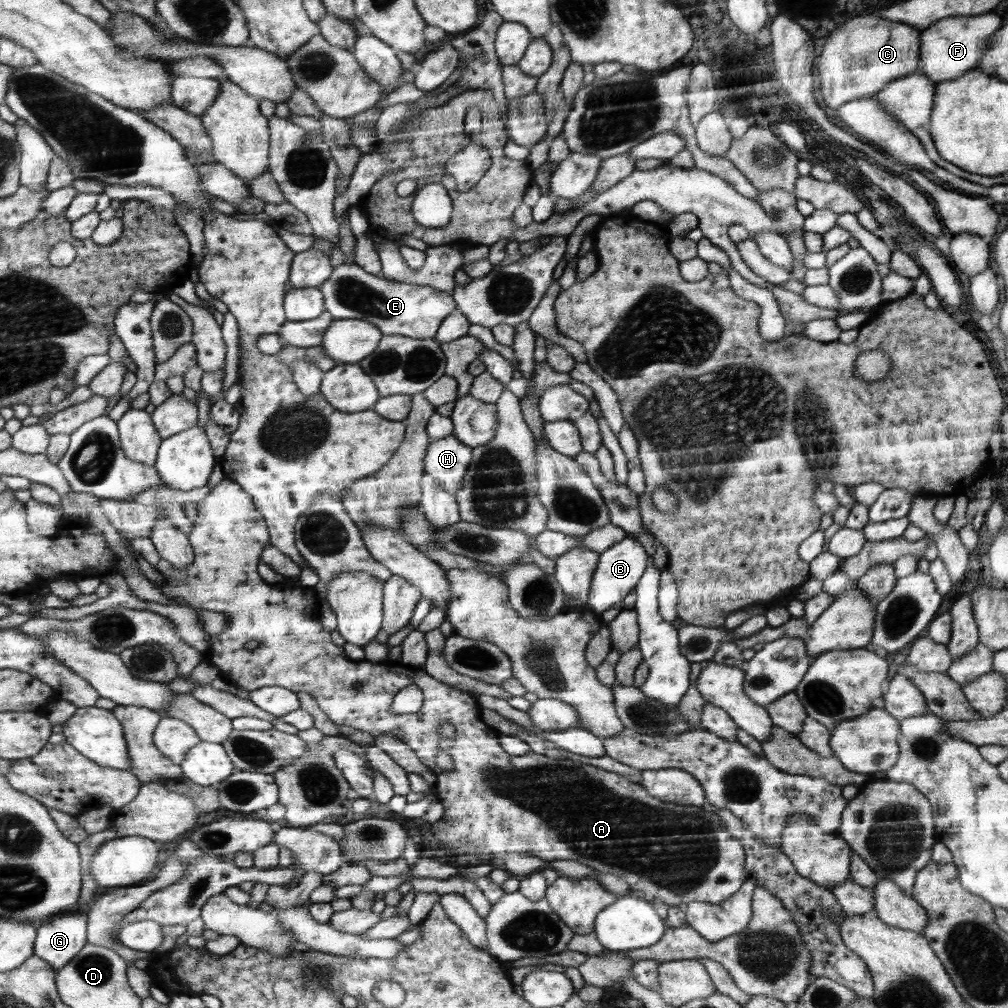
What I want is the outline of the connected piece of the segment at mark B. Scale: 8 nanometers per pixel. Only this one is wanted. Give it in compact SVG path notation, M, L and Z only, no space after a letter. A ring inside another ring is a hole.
M633 535L624 537L619 543L610 546L601 553L600 561L596 565L593 580L590 582L589 602L585 608L596 612L599 616L604 611L614 608L640 584L650 564L648 552L640 541L633 539Z

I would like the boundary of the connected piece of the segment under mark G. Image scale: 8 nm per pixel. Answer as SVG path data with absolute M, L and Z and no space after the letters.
M86 912L63 914L45 921L39 927L36 955L50 962L56 970L62 970L89 945L89 915Z

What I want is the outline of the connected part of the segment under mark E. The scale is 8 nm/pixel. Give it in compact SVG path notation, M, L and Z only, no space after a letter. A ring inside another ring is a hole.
M355 262L335 266L332 276L320 285L319 289L325 295L325 311L328 311L332 318L368 321L370 324L376 325L384 335L401 334L414 338L433 338L442 320L456 308L452 294L426 285L391 283L382 276L366 272Z

